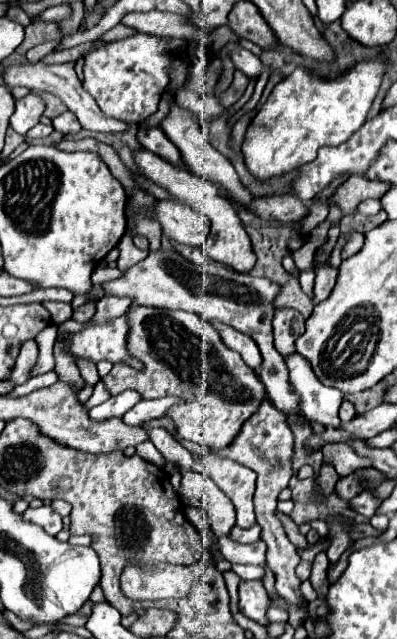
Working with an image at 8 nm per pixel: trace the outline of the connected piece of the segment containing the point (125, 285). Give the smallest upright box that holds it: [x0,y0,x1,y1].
[103,248,305,424]

